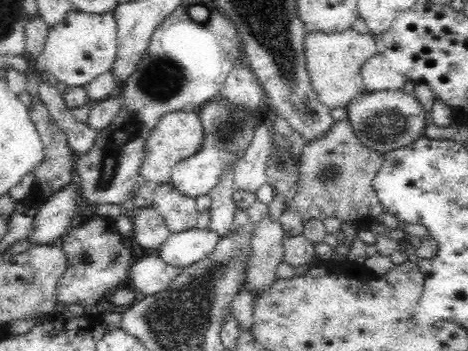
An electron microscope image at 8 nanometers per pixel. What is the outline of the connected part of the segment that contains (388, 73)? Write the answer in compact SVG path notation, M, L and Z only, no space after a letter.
M375 52L360 66L364 87L367 92L403 87L406 76L393 69L383 53Z

